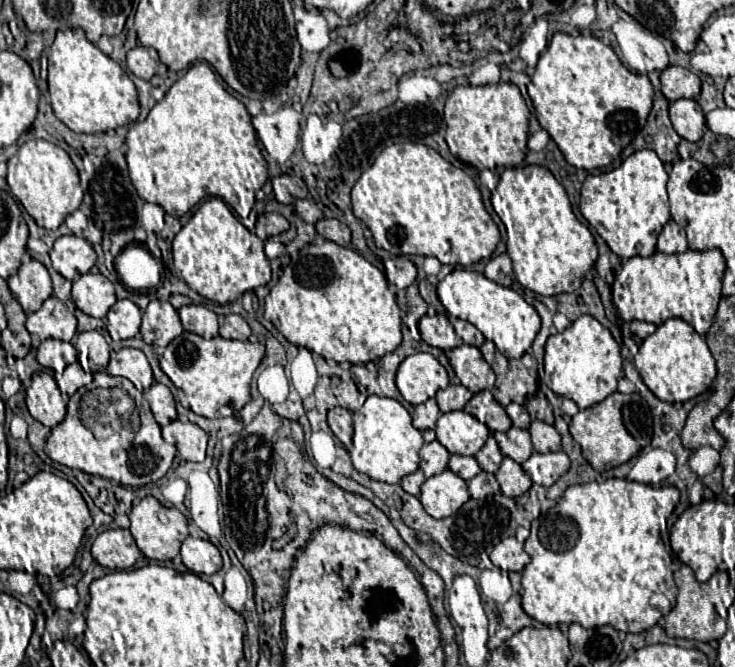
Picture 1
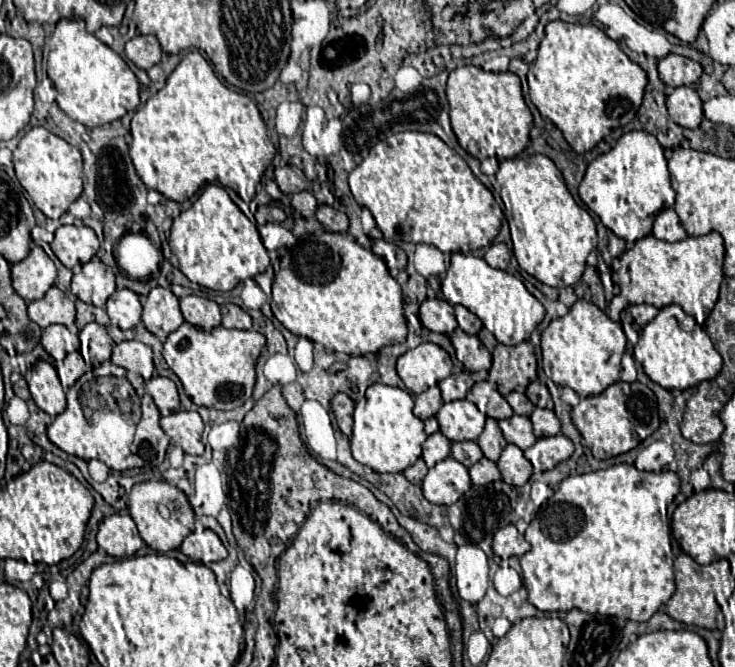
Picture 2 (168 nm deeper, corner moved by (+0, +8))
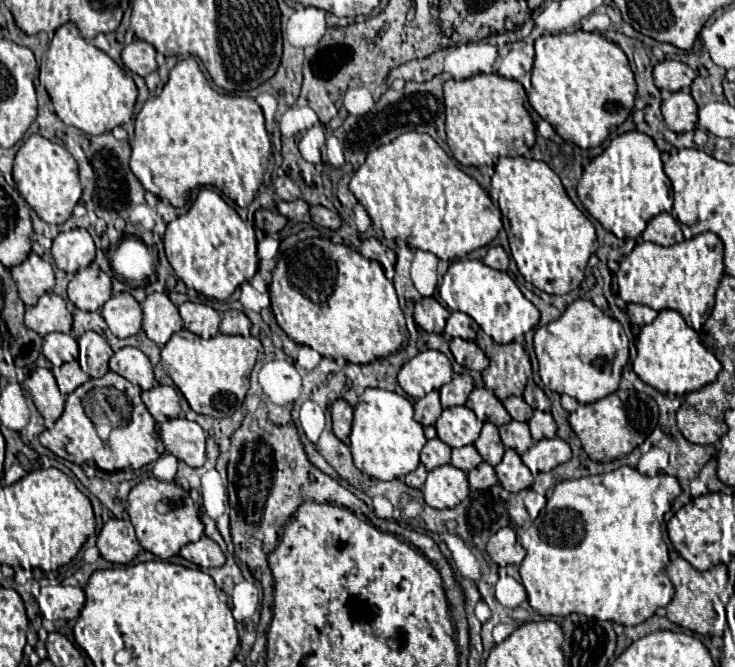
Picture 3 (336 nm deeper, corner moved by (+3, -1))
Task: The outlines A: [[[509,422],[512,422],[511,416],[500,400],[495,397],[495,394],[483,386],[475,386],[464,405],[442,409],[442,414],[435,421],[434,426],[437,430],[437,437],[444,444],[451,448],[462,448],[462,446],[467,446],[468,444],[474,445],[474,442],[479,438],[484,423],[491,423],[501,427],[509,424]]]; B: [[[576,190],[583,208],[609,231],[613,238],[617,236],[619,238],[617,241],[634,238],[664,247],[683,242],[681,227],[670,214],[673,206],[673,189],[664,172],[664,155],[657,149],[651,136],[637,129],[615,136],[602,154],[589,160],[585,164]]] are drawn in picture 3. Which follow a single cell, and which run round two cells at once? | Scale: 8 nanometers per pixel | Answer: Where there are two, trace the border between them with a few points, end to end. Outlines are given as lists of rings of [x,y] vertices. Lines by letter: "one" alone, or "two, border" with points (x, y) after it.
A: two, border (464, 405), (474, 414), (484, 422)
B: two, border (669, 213), (662, 211), (655, 215), (646, 224), (640, 237), (641, 239)

